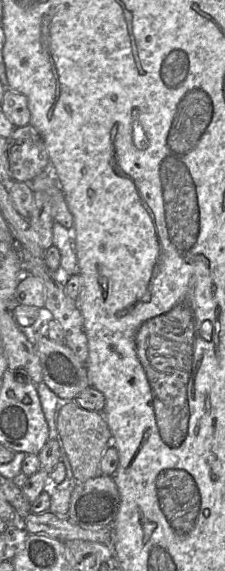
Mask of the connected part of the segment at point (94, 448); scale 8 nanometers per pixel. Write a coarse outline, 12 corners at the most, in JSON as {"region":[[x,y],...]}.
{"region":[[75,401],[57,413],[77,482],[100,474],[111,445],[101,412]]}

